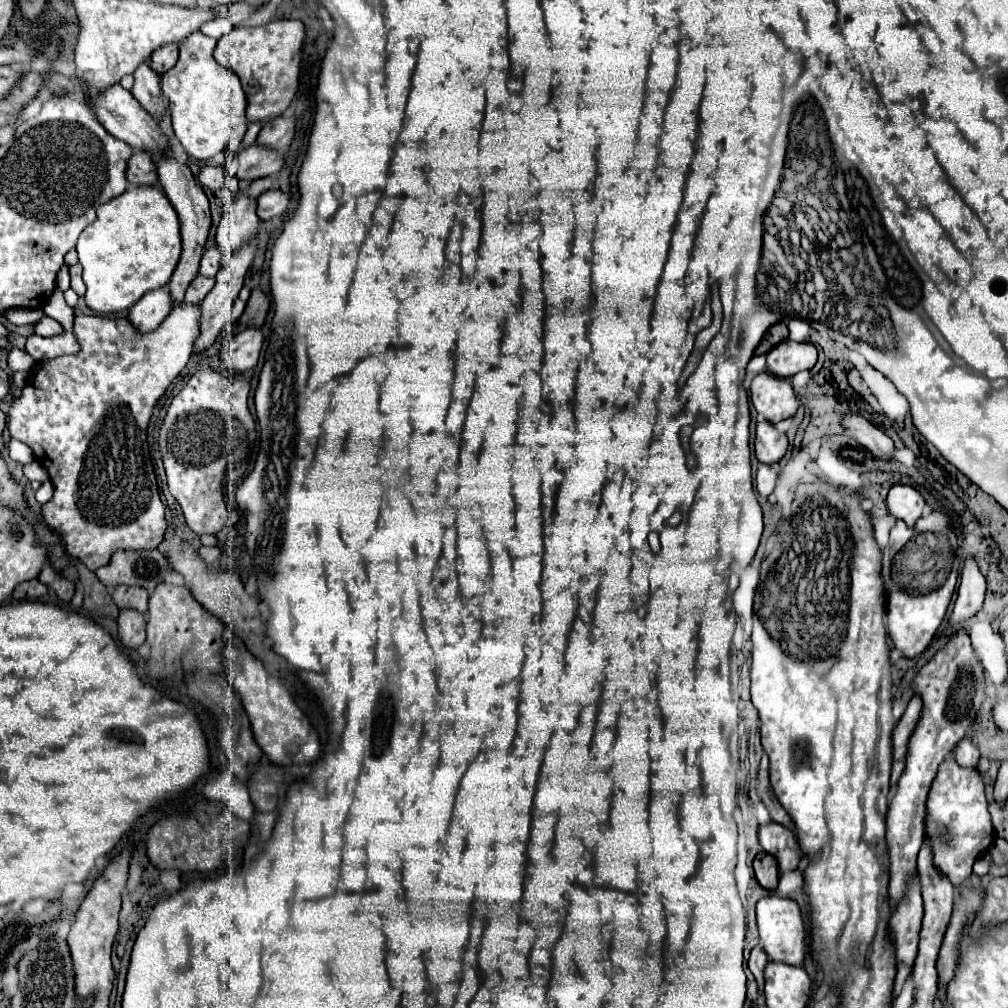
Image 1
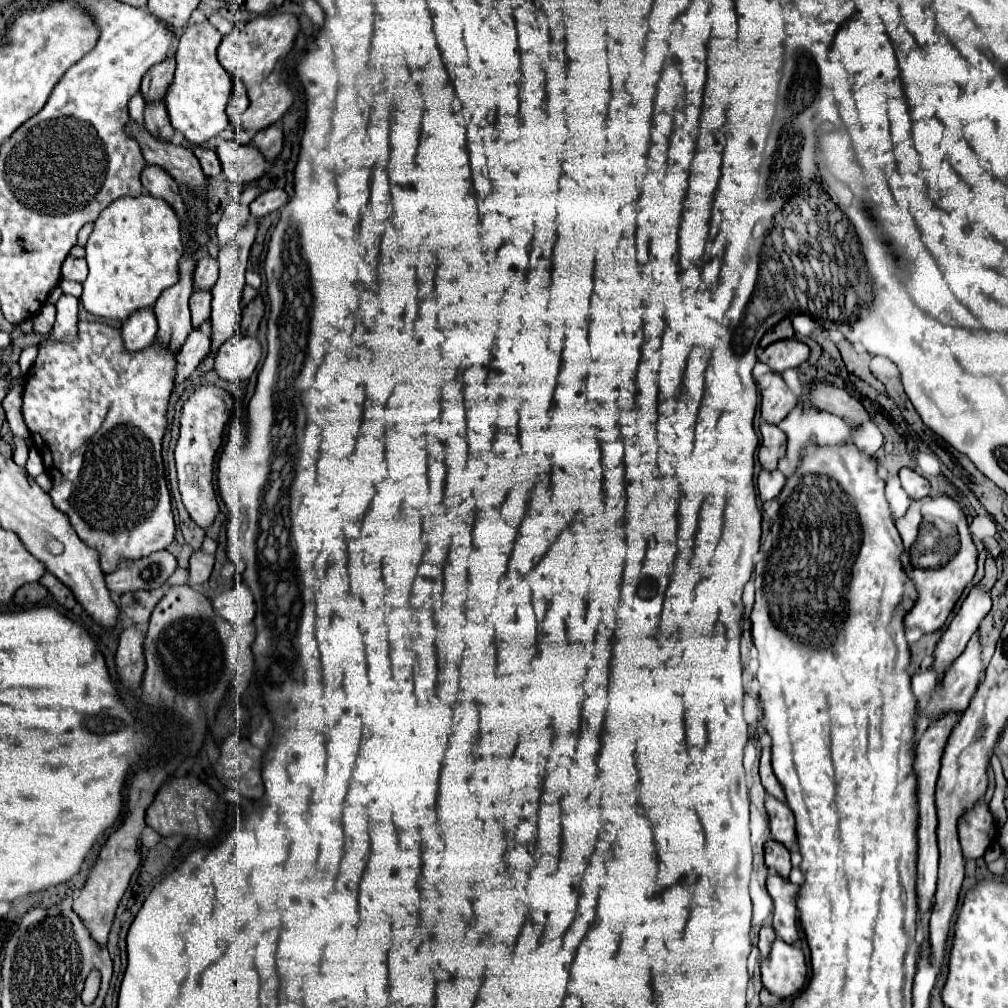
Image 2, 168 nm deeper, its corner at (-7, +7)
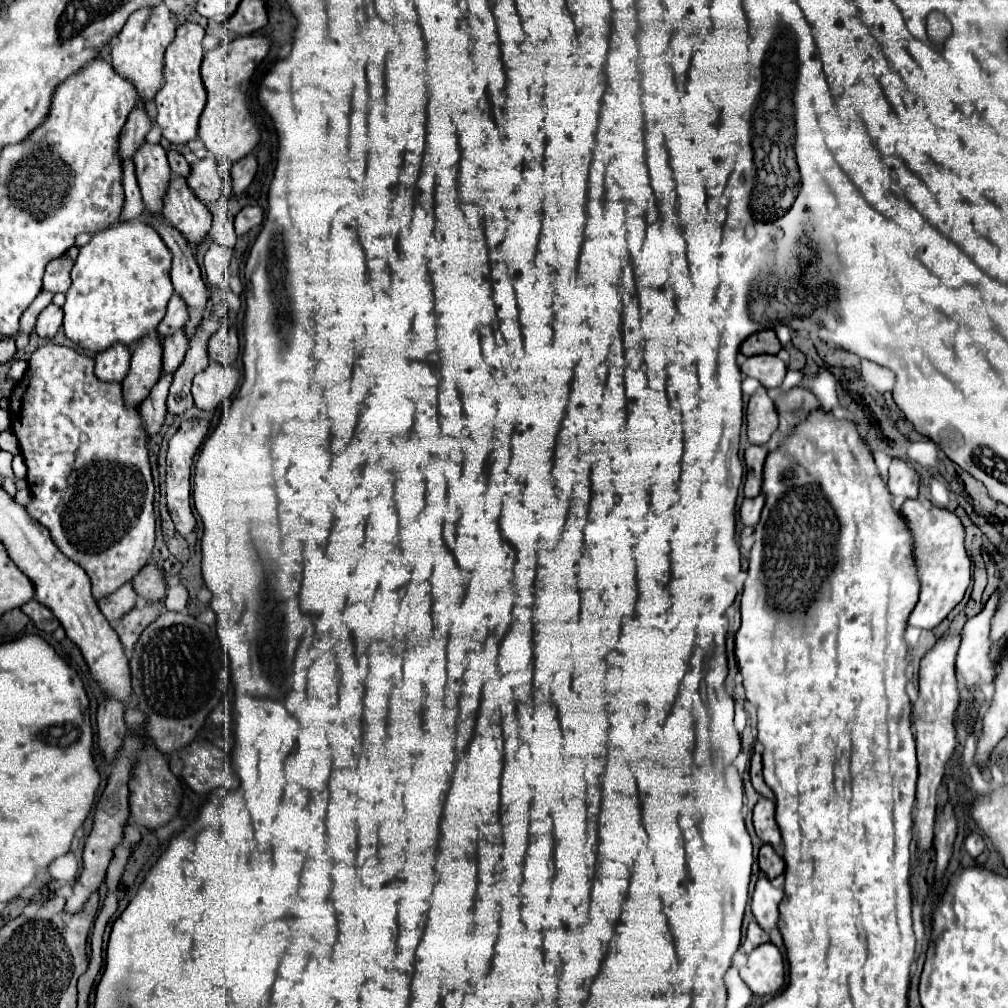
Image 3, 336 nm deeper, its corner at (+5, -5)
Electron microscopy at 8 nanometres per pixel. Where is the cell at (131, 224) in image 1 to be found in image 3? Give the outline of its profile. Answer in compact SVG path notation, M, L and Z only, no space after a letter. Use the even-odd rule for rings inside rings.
M143 220L115 222L113 226L95 232L91 242L79 250L79 258L71 272L73 284L67 290L67 302L63 306L63 328L65 336L81 348L99 352L95 354L97 378L121 382L127 376L131 364L129 346L157 328L165 316L167 302L173 296L169 268L169 248Z

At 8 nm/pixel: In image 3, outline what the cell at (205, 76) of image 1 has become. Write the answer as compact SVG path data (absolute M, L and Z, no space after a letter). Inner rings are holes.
M185 22L177 28L175 40L169 44L165 52L165 84L155 96L157 104L157 116L155 122L161 128L163 138L167 138L171 144L187 144L199 136L199 118L207 104L207 90L201 80L201 60L203 60L203 36L205 30L199 24Z

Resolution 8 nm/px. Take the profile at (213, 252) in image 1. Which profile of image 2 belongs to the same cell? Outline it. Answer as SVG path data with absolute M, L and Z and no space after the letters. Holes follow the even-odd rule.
M203 252L197 260L195 272L193 272L193 286L197 290L211 290L217 282L217 260L211 258L207 252Z

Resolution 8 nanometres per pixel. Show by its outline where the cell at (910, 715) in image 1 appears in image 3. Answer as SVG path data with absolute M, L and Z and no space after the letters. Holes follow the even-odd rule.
M995 592L985 608L967 620L963 628L963 640L957 654L957 674L963 680L963 686L971 692L979 690L983 682L991 682L995 676L995 664L989 660L989 620L993 618L999 592Z

